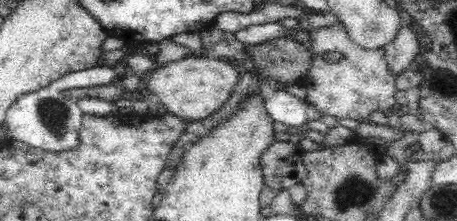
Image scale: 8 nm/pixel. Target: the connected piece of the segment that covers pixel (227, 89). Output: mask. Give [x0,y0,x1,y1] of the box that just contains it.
[146,54,240,122]

